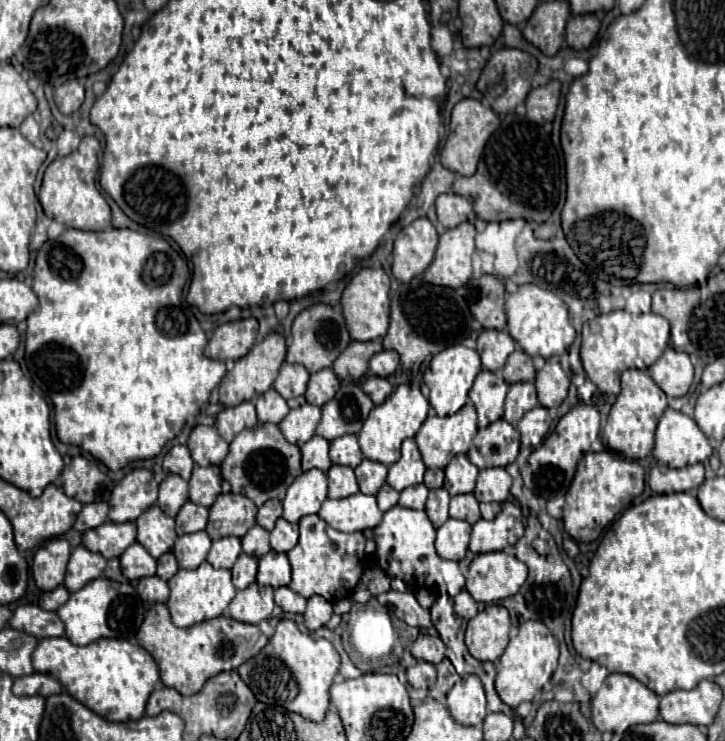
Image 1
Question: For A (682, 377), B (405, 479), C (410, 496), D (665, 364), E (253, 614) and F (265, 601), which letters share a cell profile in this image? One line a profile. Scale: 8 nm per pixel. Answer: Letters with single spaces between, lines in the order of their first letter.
A D
B
C
E F

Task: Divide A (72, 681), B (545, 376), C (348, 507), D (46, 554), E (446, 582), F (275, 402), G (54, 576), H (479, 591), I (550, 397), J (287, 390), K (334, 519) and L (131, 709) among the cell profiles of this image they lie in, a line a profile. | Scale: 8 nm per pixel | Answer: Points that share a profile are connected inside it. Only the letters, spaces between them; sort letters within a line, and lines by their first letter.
A L
B I
C K
D G
E
F
H
J

